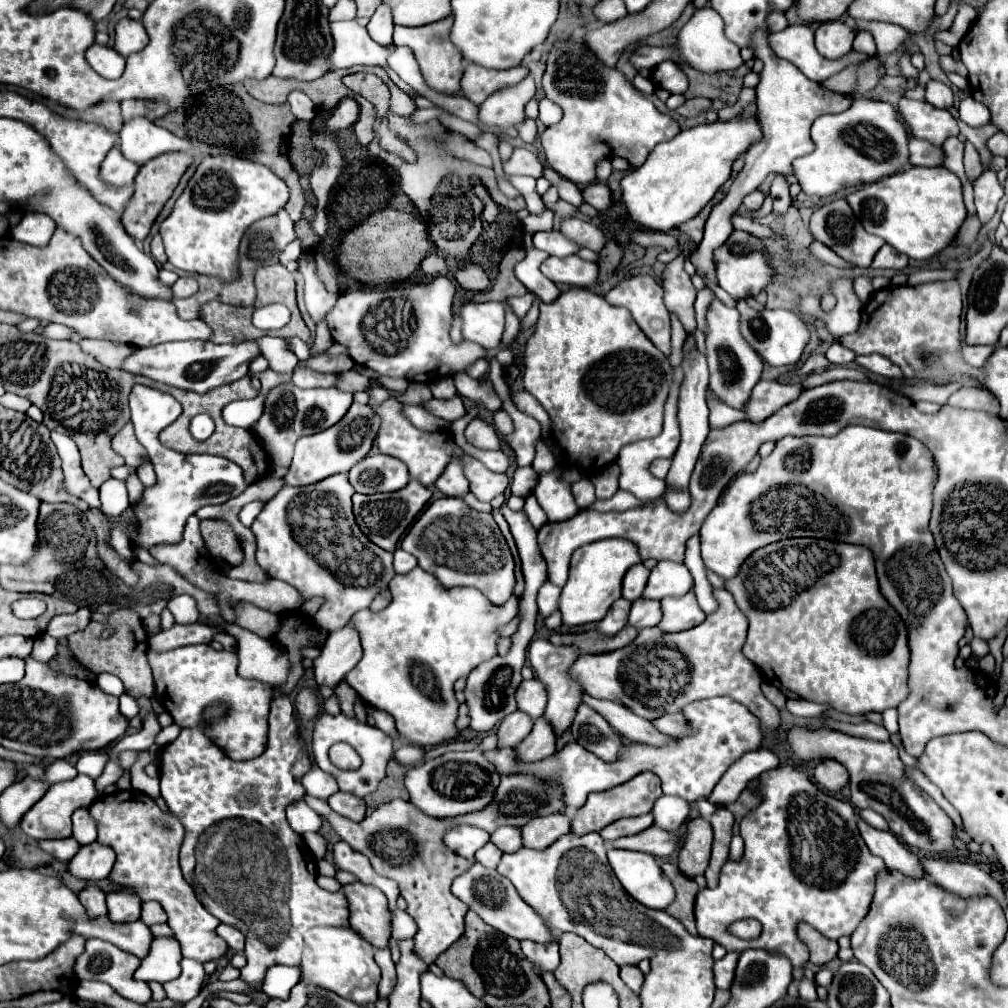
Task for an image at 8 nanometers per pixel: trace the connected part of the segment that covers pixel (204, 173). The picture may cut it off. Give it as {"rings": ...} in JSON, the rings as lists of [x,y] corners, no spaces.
{"rings":[[[204,158],[184,194],[174,204],[172,214],[160,224],[160,234],[166,246],[168,262],[178,270],[190,274],[202,274],[220,282],[238,280],[238,246],[244,232],[260,218],[276,214],[288,202],[290,190],[282,178],[278,178],[268,166],[246,158]]]}

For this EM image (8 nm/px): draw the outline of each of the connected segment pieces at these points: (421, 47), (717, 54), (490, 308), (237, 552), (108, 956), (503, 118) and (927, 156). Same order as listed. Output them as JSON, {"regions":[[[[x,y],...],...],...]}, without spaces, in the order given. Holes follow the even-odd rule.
{"regions":[[[[452,18],[434,22],[434,24],[426,24],[426,26],[418,26],[418,28],[396,26],[396,30],[394,30],[394,44],[404,44],[404,46],[412,48],[416,54],[416,60],[420,64],[420,70],[426,78],[426,84],[444,94],[458,92],[460,78],[464,74],[464,58],[450,40],[450,28],[452,28]]],[[[712,8],[696,10],[696,14],[678,32],[678,38],[676,38],[674,46],[638,46],[632,54],[632,64],[638,70],[640,68],[650,68],[652,70],[654,66],[658,66],[658,62],[664,62],[664,60],[684,62],[690,68],[706,72],[706,74],[714,74],[714,72],[720,72],[720,70],[736,70],[744,64],[744,60],[740,56],[740,48],[732,40],[726,38],[724,20]],[[704,66],[712,68],[712,72],[708,72],[708,68],[704,68]]],[[[476,302],[462,310],[464,338],[488,350],[498,348],[504,334],[506,306],[504,302]]],[[[202,520],[200,530],[202,530],[202,538],[206,542],[208,552],[214,558],[222,558],[230,566],[242,564],[242,560],[244,560],[242,546],[240,546],[240,542],[238,542],[238,538],[236,538],[236,534],[228,522],[224,522],[224,520]]],[[[86,940],[86,948],[84,952],[76,958],[76,964],[74,964],[74,974],[80,978],[80,980],[100,980],[100,982],[106,982],[110,984],[120,996],[128,998],[128,1000],[134,1000],[138,1004],[146,1004],[150,998],[152,998],[152,992],[148,988],[146,982],[138,982],[134,980],[134,970],[138,968],[138,958],[134,954],[128,954],[124,950],[120,950],[118,946],[110,944],[110,942],[104,942],[104,940]]],[[[526,76],[522,82],[514,86],[506,86],[486,98],[484,104],[480,104],[480,122],[486,126],[498,126],[504,136],[516,138],[516,124],[522,122],[524,106],[534,96],[534,80],[532,76]]],[[[910,138],[910,164],[914,166],[940,166],[944,160],[944,152],[940,148],[930,146],[918,138]]]]}

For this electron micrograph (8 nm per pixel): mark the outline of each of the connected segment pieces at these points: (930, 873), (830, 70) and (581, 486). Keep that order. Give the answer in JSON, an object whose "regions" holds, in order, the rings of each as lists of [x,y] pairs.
{"regions":[[[[920,856],[924,874],[938,882],[942,888],[970,898],[974,894],[990,894],[998,898],[1002,908],[1006,908],[1006,898],[1002,884],[994,880],[986,870],[974,862],[956,862],[944,860],[940,856]]],[[[788,26],[782,32],[772,32],[770,46],[778,54],[778,58],[792,62],[804,76],[814,82],[824,82],[840,70],[870,58],[868,54],[862,54],[858,50],[850,50],[836,60],[824,58],[822,54],[818,54],[814,46],[814,30],[810,30],[808,26]]],[[[582,478],[576,484],[572,484],[572,494],[574,494],[574,500],[576,500],[576,504],[580,508],[588,508],[596,500],[596,496],[594,496],[594,484],[588,478]]]]}

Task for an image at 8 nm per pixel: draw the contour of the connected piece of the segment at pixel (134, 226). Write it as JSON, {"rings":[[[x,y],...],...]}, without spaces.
{"rings":[[[168,152],[168,154],[160,154],[158,158],[152,158],[150,162],[146,162],[136,178],[136,190],[134,190],[134,198],[128,202],[124,214],[122,214],[122,222],[126,226],[126,232],[136,238],[136,240],[144,240],[150,234],[150,228],[154,224],[154,220],[158,218],[160,210],[164,208],[166,200],[172,196],[174,188],[178,186],[182,174],[188,170],[188,166],[194,162],[194,158],[188,152]]]}

